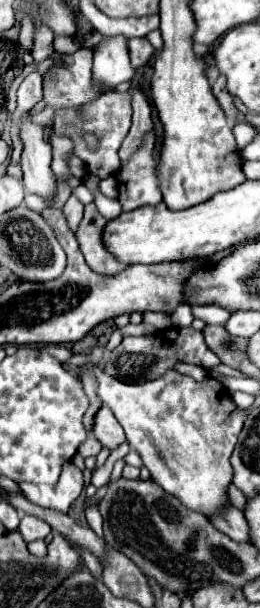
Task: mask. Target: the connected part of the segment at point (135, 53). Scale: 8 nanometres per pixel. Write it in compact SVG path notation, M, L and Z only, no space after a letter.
M128 39L128 51L134 69L146 65L148 59L154 55L154 47L150 45L148 39Z

